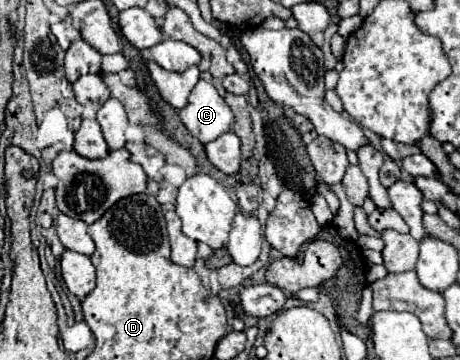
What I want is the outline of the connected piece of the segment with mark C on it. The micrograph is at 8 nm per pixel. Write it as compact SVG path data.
M199 79L189 95L189 103L179 111L181 123L201 143L215 141L219 135L231 131L233 113L217 93L213 83Z

